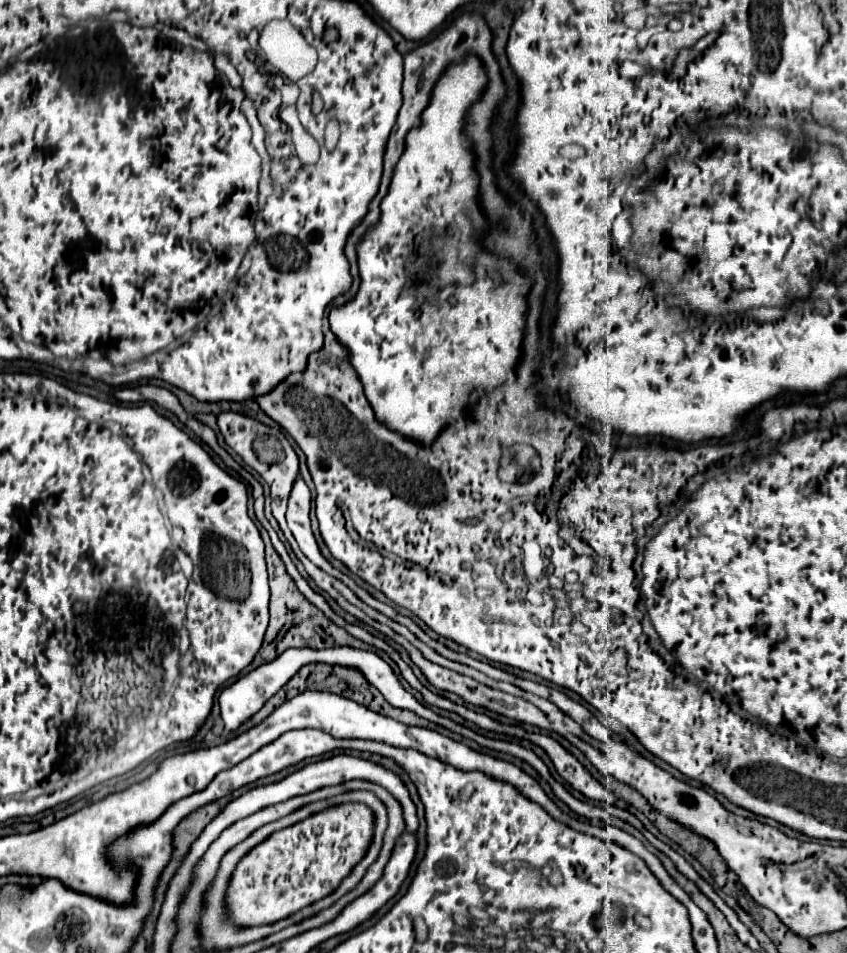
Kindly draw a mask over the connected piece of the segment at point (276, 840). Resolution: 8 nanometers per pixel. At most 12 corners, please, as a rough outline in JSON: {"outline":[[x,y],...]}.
{"outline":[[363,802],[273,832],[235,866],[229,924],[329,896],[371,846]]}

